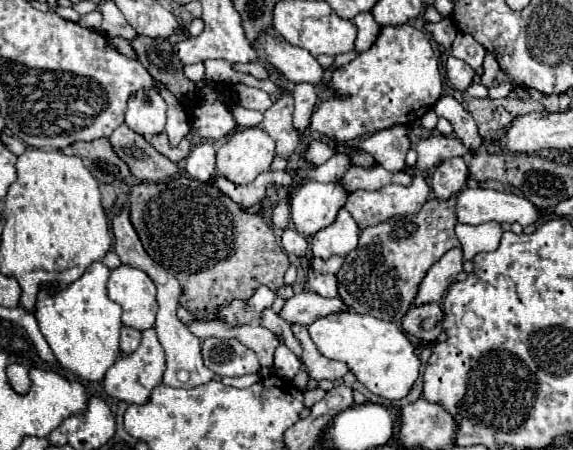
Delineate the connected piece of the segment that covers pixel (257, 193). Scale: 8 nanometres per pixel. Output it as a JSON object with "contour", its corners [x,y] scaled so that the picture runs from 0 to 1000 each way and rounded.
{"contour":[[[462,380],[462,384],[455,384],[442,407],[431,407],[431,411],[410,411],[407,402],[400,402],[400,398],[386,393],[386,389],[372,389],[368,398],[372,398],[372,407],[375,407],[393,433],[400,433],[414,456],[435,464],[435,460],[445,460],[445,456],[452,456],[452,451],[459,447],[462,420],[466,420],[469,407],[483,402],[483,384]]]}

